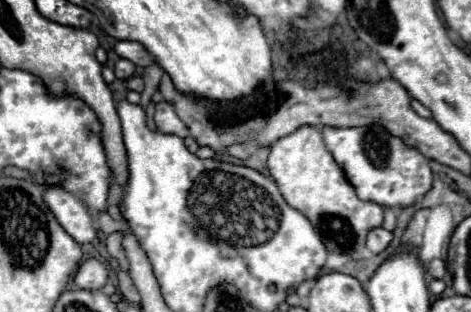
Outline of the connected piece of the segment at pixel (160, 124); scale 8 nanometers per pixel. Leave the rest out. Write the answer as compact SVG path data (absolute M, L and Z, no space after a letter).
M161 100L157 106L155 106L155 124L157 124L157 130L159 132L165 132L165 134L175 134L175 136L189 136L189 130L187 126L181 122L181 118L175 114L173 106L165 100Z

